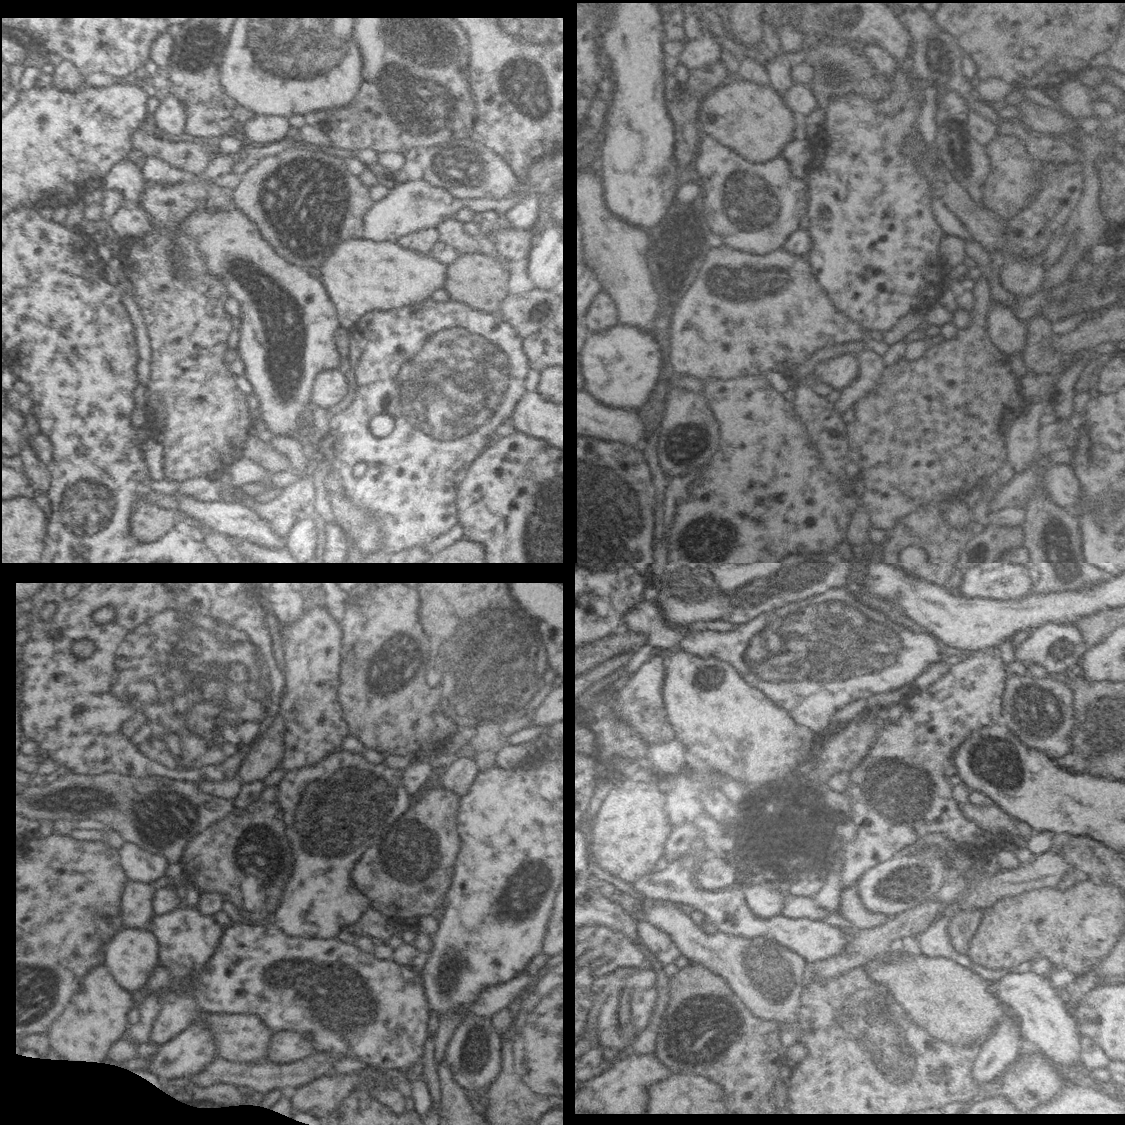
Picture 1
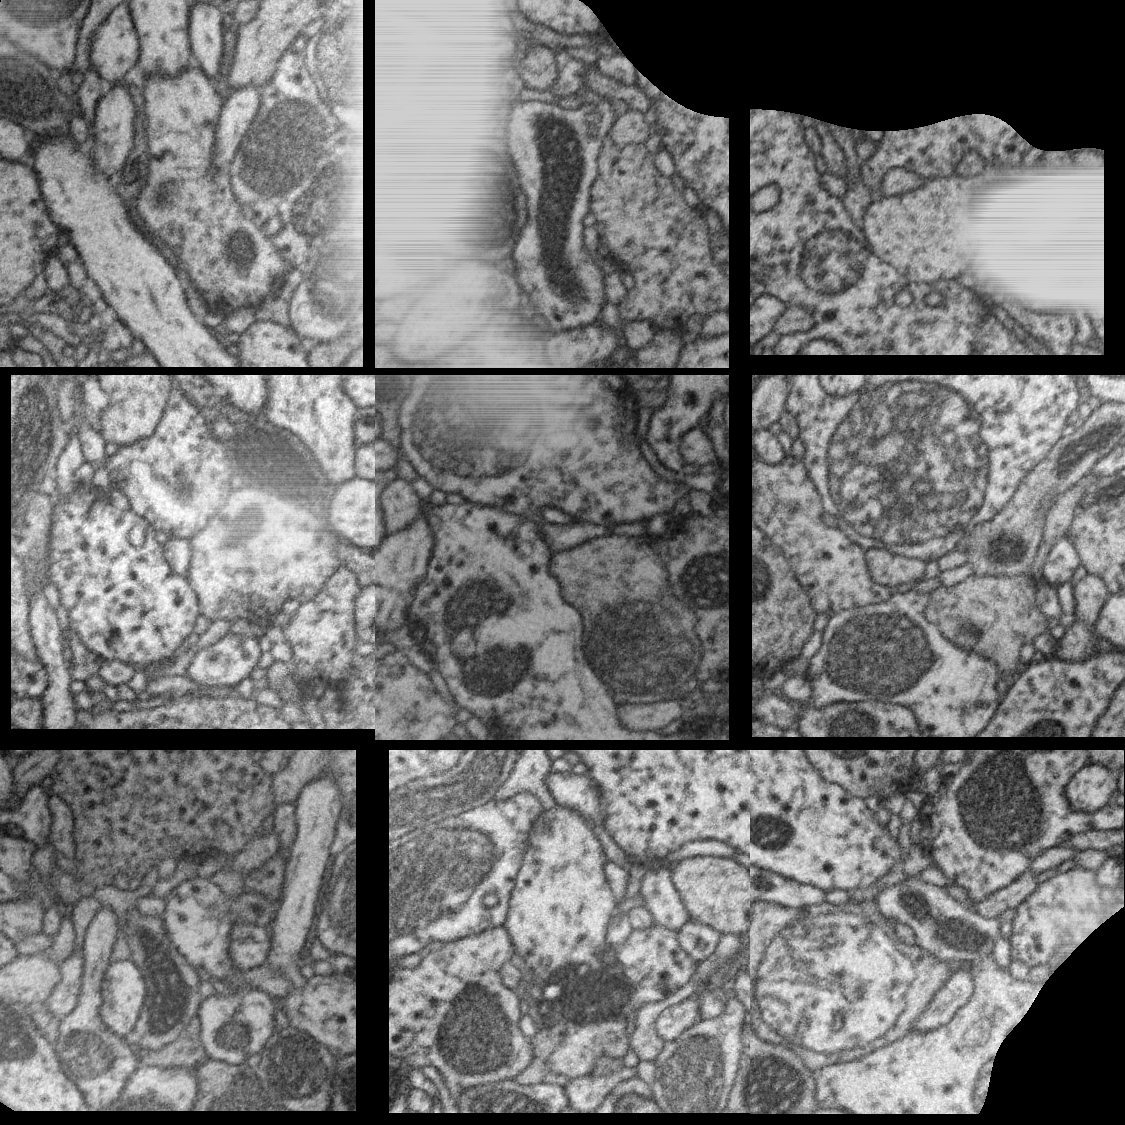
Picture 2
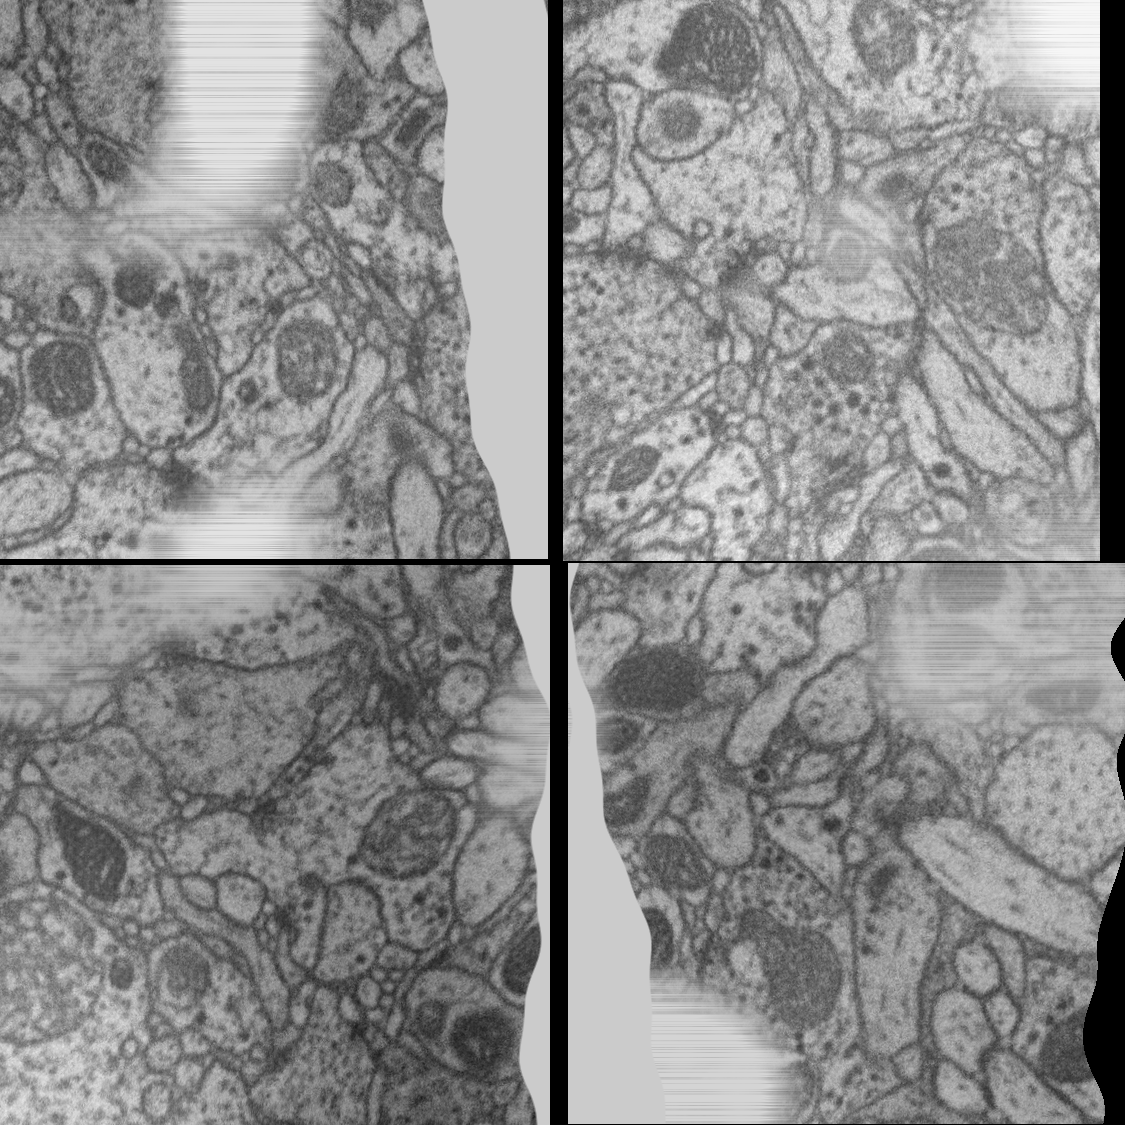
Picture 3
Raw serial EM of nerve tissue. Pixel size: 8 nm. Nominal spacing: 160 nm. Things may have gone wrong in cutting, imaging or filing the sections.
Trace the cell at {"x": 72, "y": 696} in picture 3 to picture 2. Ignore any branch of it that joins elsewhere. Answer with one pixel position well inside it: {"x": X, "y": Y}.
{"x": 658, "y": 715}

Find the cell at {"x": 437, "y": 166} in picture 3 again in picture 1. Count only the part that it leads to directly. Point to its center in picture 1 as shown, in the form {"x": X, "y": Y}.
{"x": 1110, "y": 460}

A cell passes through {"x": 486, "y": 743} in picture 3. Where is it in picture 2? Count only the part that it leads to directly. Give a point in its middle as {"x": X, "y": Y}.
{"x": 490, "y": 613}

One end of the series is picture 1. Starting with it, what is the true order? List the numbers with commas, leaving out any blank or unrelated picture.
1, 2, 3

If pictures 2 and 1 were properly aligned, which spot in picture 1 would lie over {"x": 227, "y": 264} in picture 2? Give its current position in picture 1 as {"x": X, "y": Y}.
{"x": 536, "y": 91}

